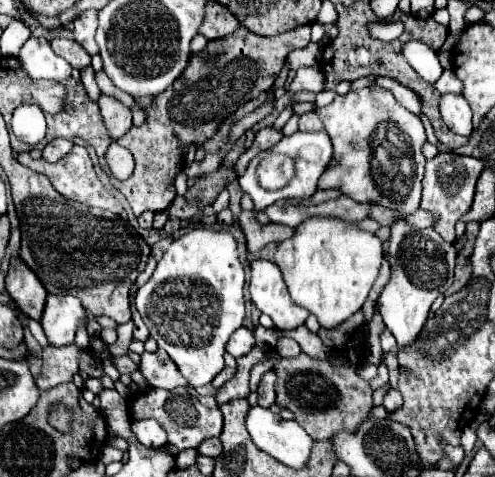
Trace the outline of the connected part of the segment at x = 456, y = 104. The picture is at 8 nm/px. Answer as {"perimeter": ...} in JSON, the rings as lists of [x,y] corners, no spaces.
{"perimeter":[[[444,94],[440,102],[440,114],[444,124],[460,136],[472,134],[472,108],[464,96],[458,94]]]}

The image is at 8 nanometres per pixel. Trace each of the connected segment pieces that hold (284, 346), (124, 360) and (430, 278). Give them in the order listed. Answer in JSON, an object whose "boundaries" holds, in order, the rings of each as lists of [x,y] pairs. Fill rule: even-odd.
{"boundaries":[[[[281,338],[276,346],[277,353],[284,358],[296,357],[298,354],[294,354],[294,352],[298,352],[298,348],[300,348],[300,344],[293,340],[292,338]]],[[[116,356],[116,358],[112,358],[112,362],[120,374],[132,374],[138,368],[128,356]]],[[[402,220],[392,226],[390,254],[388,254],[392,266],[392,278],[378,298],[378,310],[384,318],[386,328],[394,334],[400,348],[412,346],[418,340],[428,320],[432,302],[440,294],[446,294],[446,290],[454,282],[456,248],[450,242],[436,242],[436,240],[438,234],[432,228],[414,230]]]]}

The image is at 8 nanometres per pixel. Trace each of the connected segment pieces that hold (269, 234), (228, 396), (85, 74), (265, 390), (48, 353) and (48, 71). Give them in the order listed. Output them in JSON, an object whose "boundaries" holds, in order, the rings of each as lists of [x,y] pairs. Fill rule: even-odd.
{"boundaries":[[[[242,212],[240,214],[240,226],[244,230],[244,236],[246,236],[246,244],[248,244],[248,252],[250,254],[258,254],[266,244],[286,240],[286,238],[290,238],[294,234],[292,228],[282,226],[282,224],[262,226],[254,218],[254,212]]],[[[252,348],[246,356],[238,358],[238,370],[232,380],[228,380],[216,394],[218,404],[224,404],[224,400],[234,400],[248,396],[248,380],[250,380],[250,362],[262,362],[268,354],[258,352],[258,348]]],[[[88,66],[88,68],[82,70],[82,84],[84,84],[84,88],[86,88],[86,94],[88,94],[94,102],[98,102],[98,98],[100,98],[100,90],[98,90],[98,86],[96,86],[92,66]]],[[[270,370],[262,376],[260,384],[258,384],[258,404],[264,406],[264,408],[270,408],[274,404],[274,398],[276,398],[276,392],[274,392],[274,386],[276,386],[276,372]]],[[[62,346],[62,348],[44,348],[42,352],[42,372],[36,380],[38,390],[46,392],[54,386],[72,380],[72,376],[78,372],[78,346]]],[[[30,38],[18,52],[18,60],[26,74],[34,80],[52,78],[58,82],[66,82],[72,78],[72,66],[52,52],[46,38]]]]}

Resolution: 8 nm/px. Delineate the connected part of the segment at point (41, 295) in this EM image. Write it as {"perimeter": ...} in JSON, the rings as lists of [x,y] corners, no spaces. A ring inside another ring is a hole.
{"perimeter":[[[20,258],[10,262],[10,270],[6,276],[6,290],[24,314],[28,314],[32,320],[42,318],[48,292],[42,286],[42,282],[34,276],[34,272],[26,268],[26,264],[22,264]]]}

